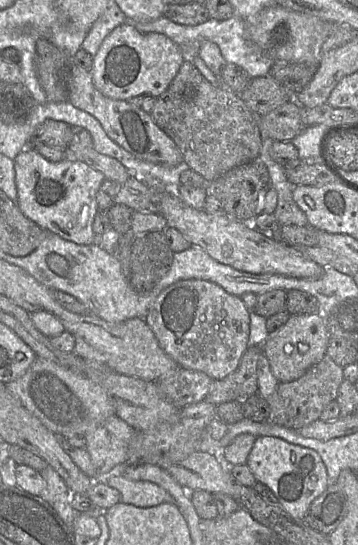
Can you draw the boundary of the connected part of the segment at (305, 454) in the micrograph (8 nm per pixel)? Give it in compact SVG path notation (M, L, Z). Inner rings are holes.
M273 436L255 439L246 465L257 482L268 486L277 497L281 507L294 519L304 520L313 502L329 486L326 466L313 449L287 442Z

